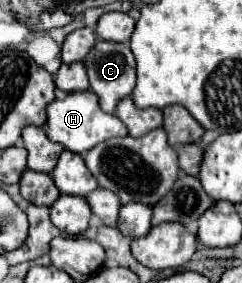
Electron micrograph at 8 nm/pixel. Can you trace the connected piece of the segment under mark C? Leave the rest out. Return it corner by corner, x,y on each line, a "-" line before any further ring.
99,39
89,51
89,55
83,59
83,65
89,75
89,89
99,97
99,107
105,113
113,113
117,101
129,97
135,87
135,59
129,45

